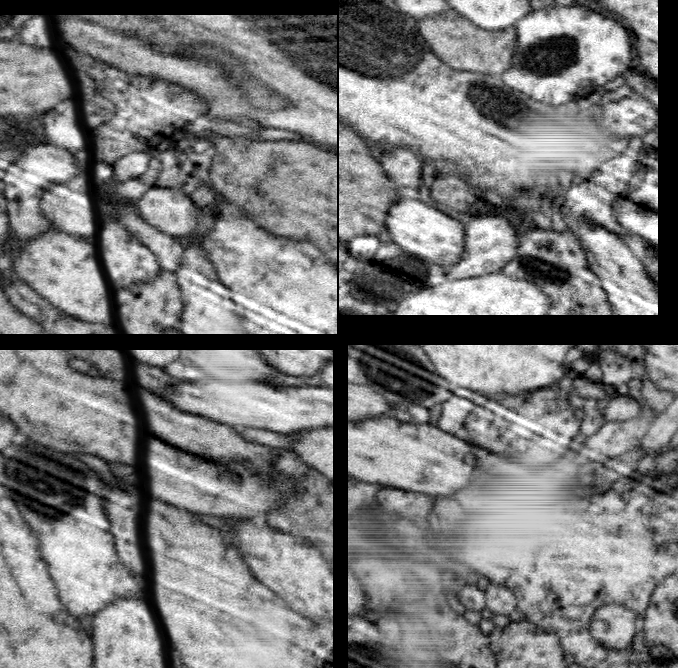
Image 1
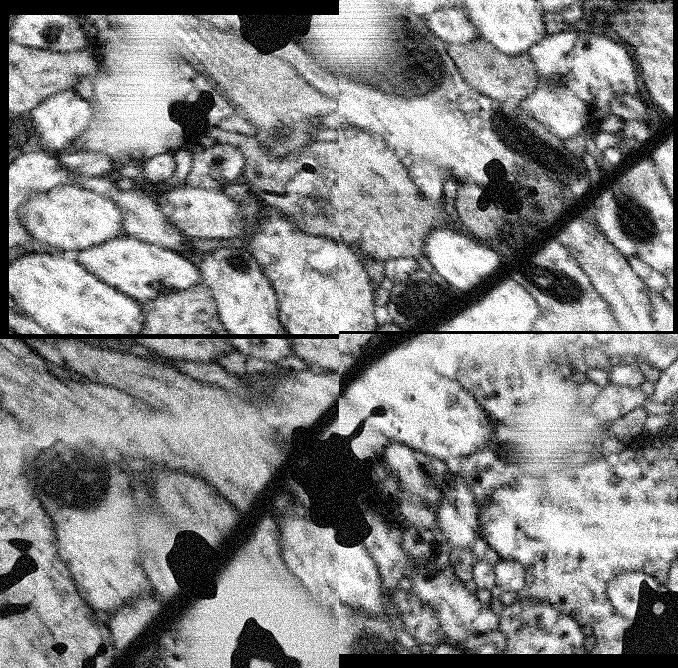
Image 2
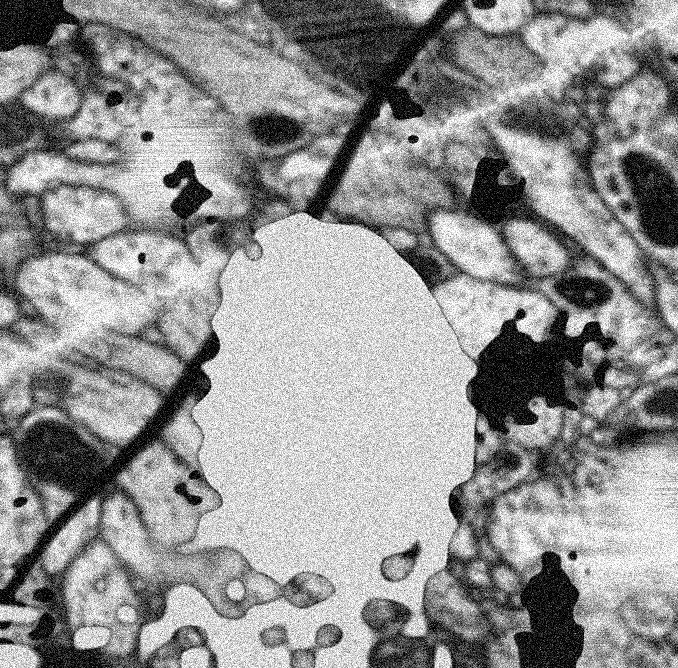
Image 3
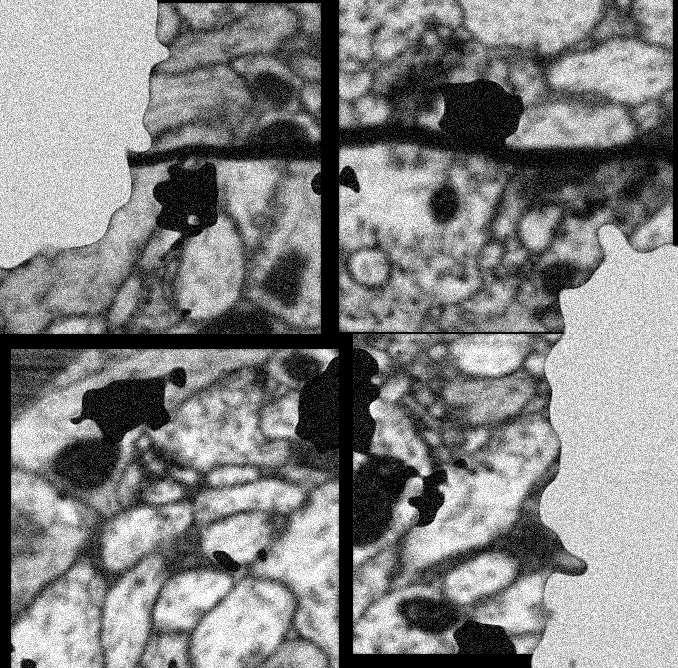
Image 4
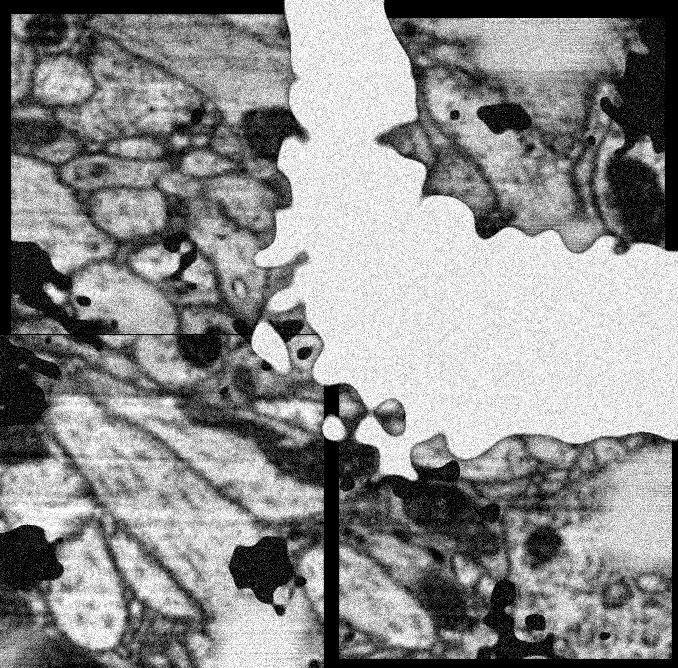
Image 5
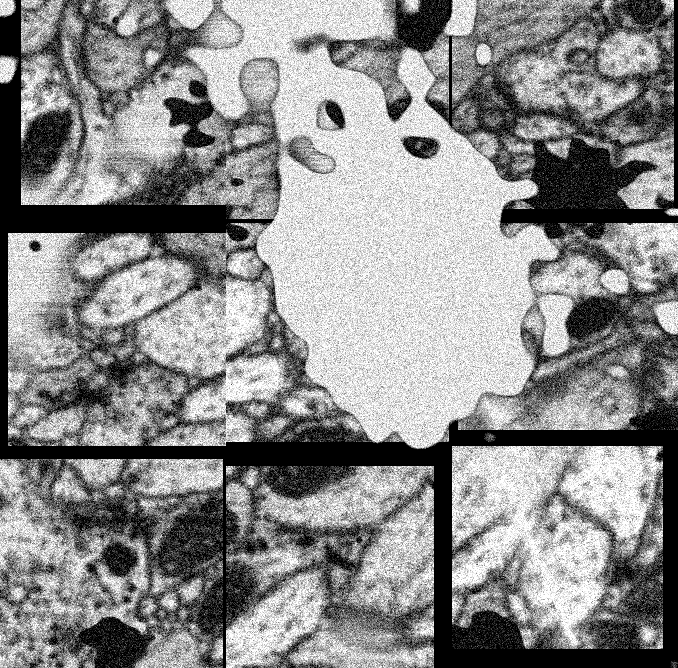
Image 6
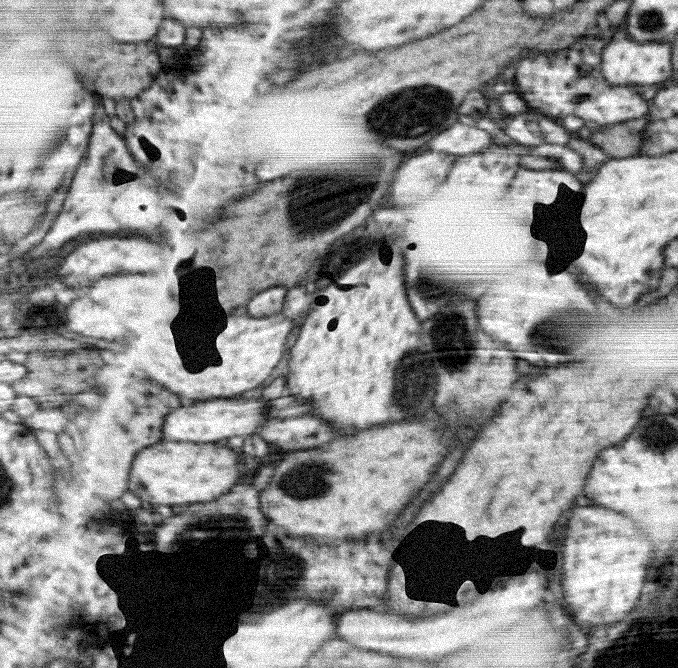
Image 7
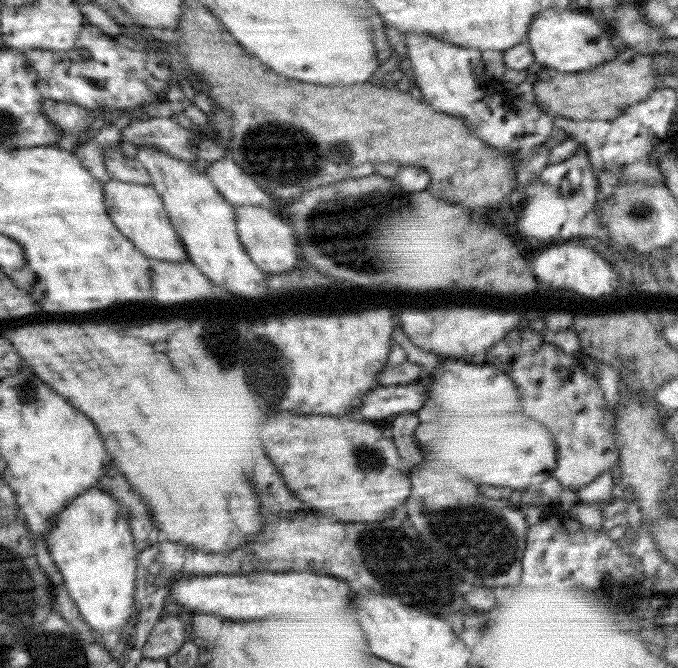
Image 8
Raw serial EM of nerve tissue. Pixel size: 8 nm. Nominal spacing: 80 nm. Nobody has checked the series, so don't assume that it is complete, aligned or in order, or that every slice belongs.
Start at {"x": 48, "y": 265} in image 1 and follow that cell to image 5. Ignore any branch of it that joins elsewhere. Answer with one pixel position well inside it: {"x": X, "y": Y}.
{"x": 117, "y": 312}

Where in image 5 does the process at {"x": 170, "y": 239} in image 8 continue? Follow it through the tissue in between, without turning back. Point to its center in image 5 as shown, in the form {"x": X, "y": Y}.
{"x": 128, "y": 214}

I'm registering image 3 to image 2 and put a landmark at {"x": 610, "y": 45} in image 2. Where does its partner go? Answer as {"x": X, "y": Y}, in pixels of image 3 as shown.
{"x": 601, "y": 27}

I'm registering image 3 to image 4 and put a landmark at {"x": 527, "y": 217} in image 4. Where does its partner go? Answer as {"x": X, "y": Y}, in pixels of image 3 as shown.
{"x": 471, "y": 545}

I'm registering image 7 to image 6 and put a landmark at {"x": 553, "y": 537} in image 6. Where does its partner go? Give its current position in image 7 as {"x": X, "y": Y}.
{"x": 585, "y": 544}

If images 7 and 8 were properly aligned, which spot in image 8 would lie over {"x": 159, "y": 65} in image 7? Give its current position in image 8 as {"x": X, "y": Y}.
{"x": 526, "y": 88}

